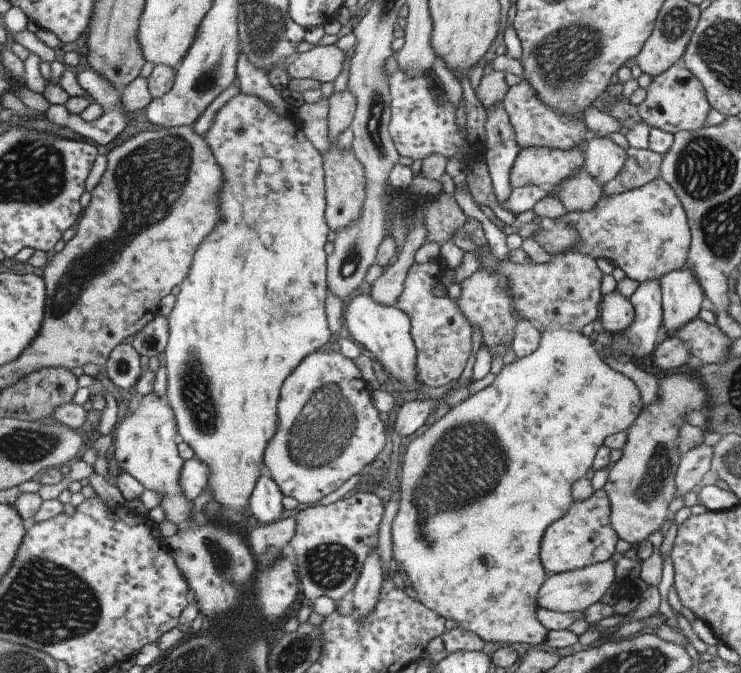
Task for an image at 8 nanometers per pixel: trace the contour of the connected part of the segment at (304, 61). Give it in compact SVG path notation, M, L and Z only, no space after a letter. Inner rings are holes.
M335 45L317 46L311 50L294 54L288 62L285 72L291 78L312 78L317 82L333 82L347 54Z

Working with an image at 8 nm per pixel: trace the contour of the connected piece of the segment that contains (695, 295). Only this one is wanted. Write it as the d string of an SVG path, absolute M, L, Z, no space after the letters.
M684 264L681 269L659 278L662 316L660 326L668 337L698 316L703 300L701 287L686 268Z

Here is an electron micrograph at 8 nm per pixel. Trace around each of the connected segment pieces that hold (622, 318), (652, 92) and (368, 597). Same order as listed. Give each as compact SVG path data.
M613 290L601 298L600 304L599 318L604 332L609 335L617 335L630 326L634 310L628 299Z
M680 62L671 65L665 72L653 77L646 89L645 99L636 106L637 114L650 128L676 132L691 132L703 127L709 109L703 85Z
M376 548L363 561L362 569L352 588L351 606L359 619L364 619L373 612L377 602L383 576Z

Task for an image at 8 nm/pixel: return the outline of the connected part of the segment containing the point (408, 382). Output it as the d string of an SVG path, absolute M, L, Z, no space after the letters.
M361 289L343 306L341 314L347 334L355 340L355 344L373 354L373 359L380 364L381 369L385 370L389 379L395 378L399 384L409 390L421 390L422 384L417 380L414 367L416 350L410 337L410 320L405 312L396 306L386 307L377 304L367 290Z

